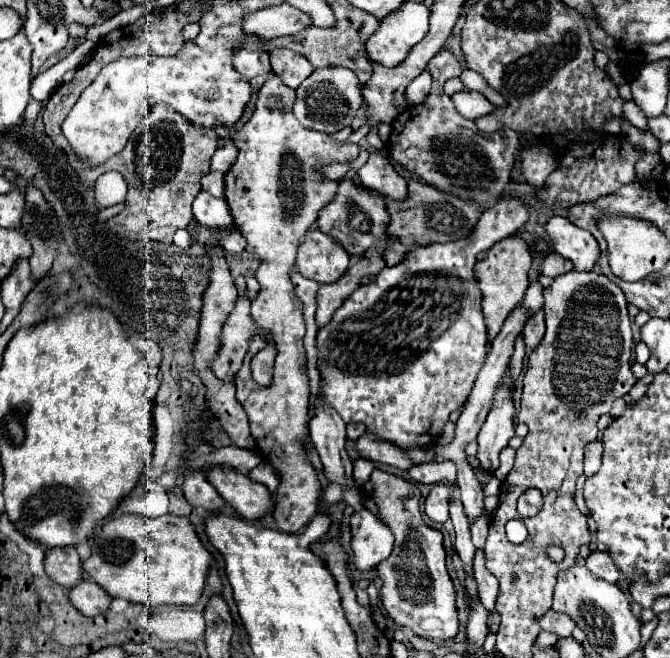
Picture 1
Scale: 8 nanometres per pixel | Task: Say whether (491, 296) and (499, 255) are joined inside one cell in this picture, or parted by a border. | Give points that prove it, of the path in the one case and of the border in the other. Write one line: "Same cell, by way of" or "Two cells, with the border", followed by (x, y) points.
Same cell, by way of (499, 278)

